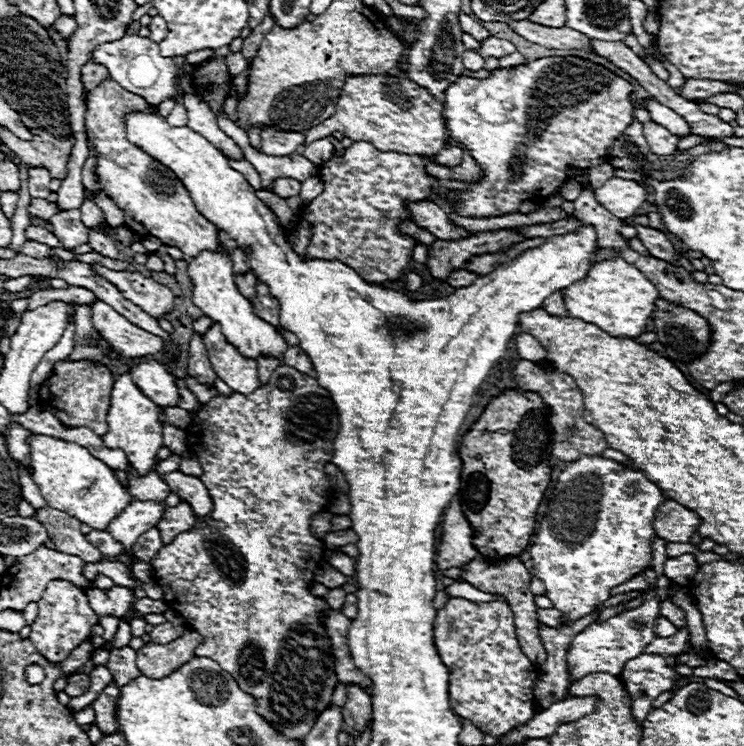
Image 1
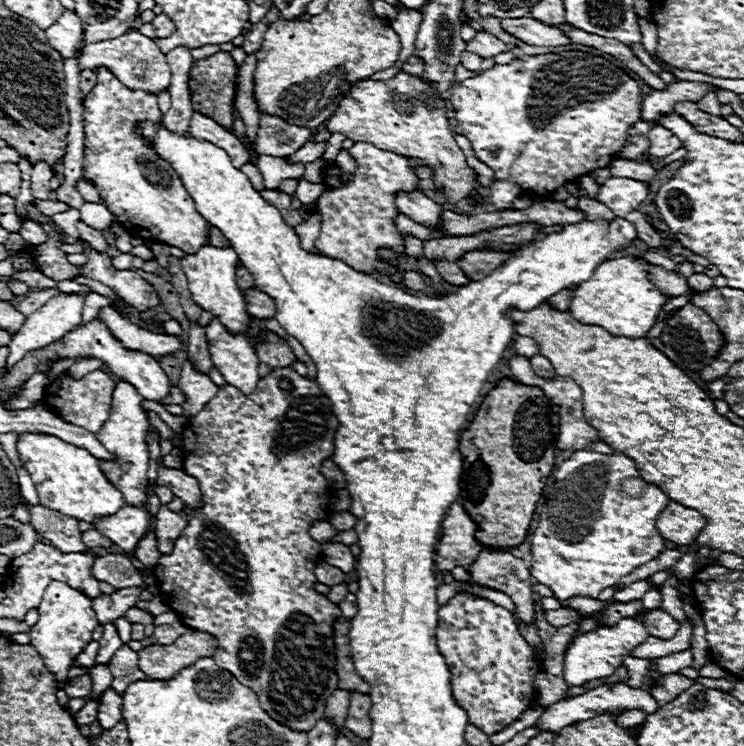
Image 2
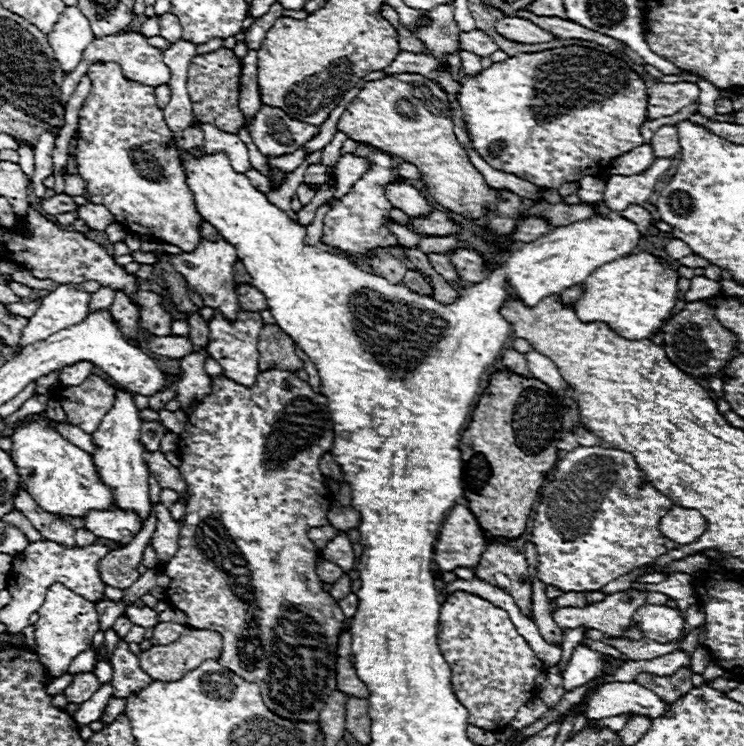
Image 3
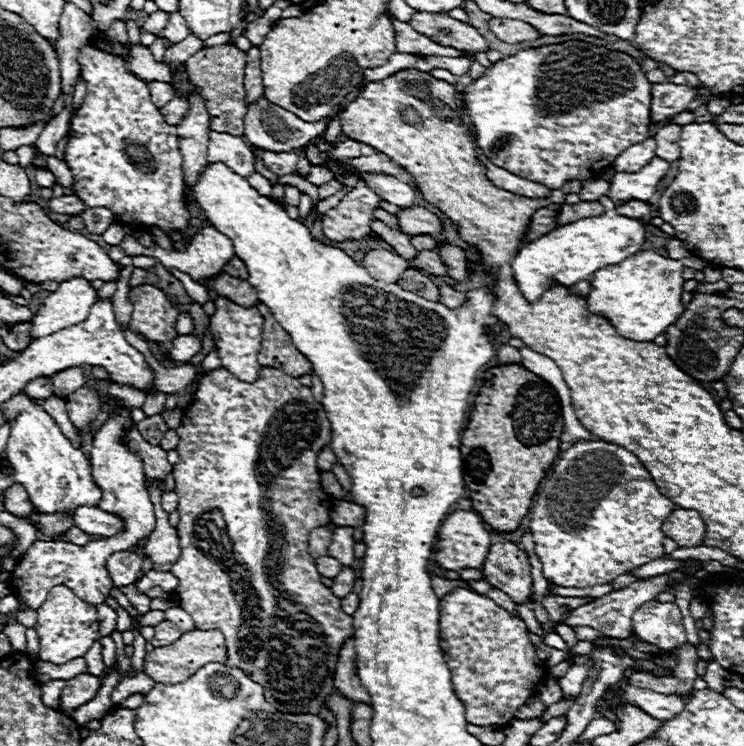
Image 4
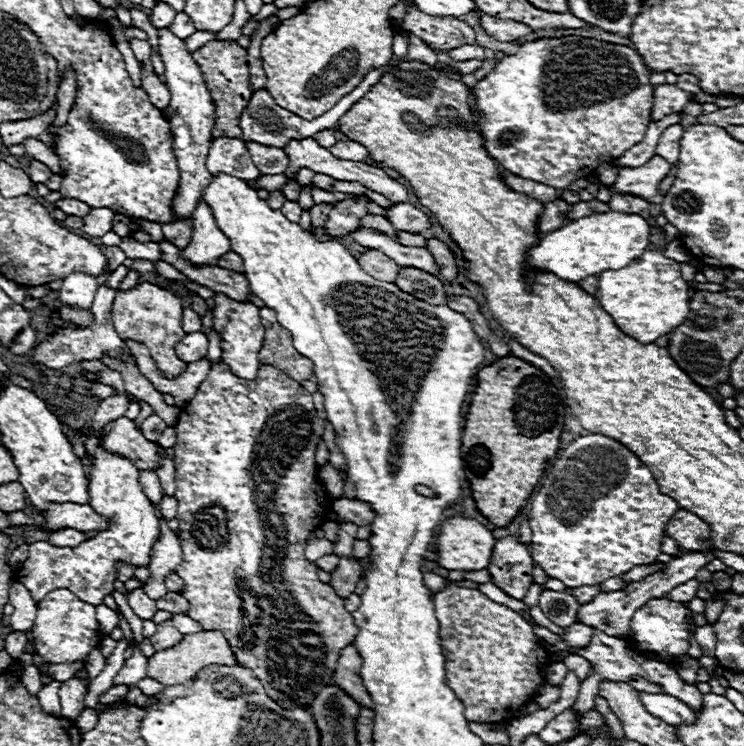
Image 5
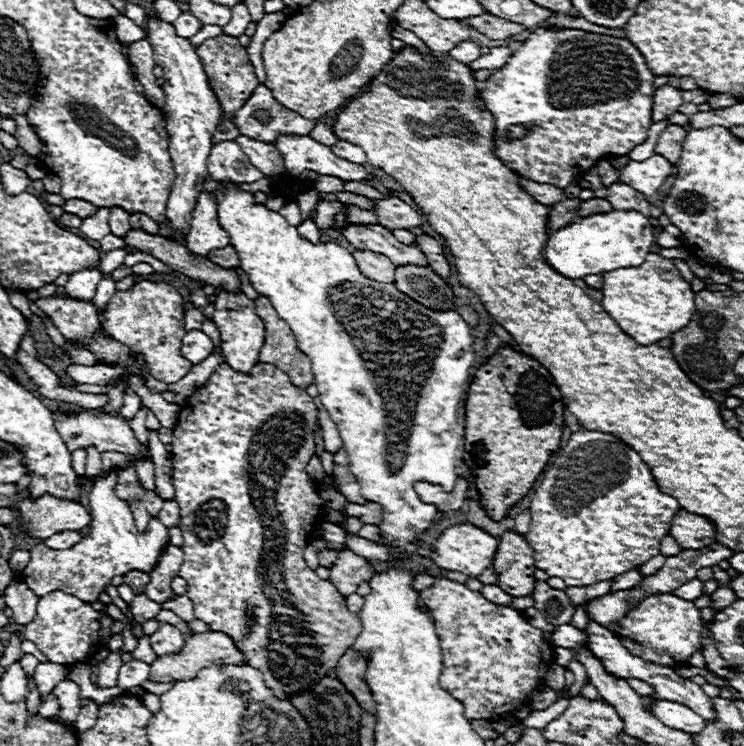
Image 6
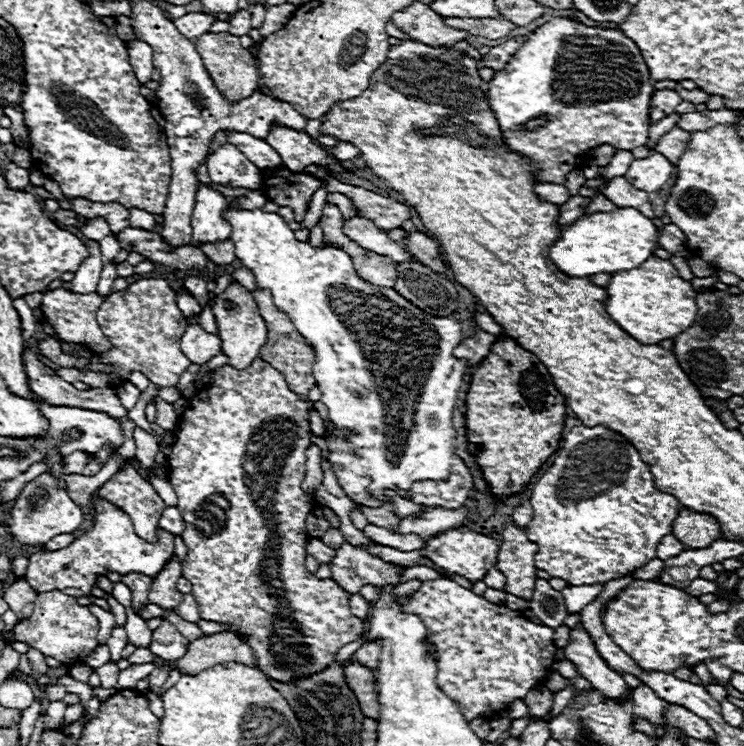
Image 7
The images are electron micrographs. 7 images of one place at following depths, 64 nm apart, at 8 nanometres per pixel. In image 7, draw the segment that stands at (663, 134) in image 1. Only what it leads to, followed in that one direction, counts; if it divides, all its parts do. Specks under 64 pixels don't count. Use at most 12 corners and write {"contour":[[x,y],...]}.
{"contour":[[675,126],[654,150],[678,164],[690,133]]}

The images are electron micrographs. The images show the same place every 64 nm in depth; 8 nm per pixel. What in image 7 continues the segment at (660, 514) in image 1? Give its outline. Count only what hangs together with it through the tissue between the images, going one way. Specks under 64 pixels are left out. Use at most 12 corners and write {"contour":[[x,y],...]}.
{"contour":[[682,508],[672,534],[708,548],[722,530],[714,516]]}

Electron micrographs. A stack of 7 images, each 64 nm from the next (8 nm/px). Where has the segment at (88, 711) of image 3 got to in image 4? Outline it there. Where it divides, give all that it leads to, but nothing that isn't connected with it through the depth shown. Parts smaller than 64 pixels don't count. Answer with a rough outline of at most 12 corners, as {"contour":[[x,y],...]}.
{"contour":[[120,672],[106,678],[98,694],[86,702],[74,720],[102,720],[110,710],[110,692],[122,680]]}

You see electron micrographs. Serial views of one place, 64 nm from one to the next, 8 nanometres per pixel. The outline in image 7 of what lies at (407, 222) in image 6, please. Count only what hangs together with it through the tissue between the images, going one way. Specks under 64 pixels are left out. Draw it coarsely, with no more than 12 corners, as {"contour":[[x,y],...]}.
{"contour":[[328,178],[328,192],[344,194],[362,218],[382,230],[410,220],[408,206],[366,188]]}

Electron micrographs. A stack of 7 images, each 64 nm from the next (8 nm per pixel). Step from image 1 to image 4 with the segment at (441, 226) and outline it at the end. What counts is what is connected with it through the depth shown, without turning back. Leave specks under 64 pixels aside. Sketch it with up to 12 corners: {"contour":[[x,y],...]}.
{"contour":[[382,172],[358,174],[380,198],[414,206],[416,190]]}

